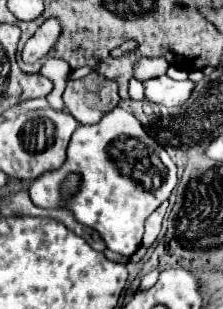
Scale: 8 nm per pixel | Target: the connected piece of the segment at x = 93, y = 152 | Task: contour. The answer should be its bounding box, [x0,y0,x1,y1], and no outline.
[29,105,177,257]

